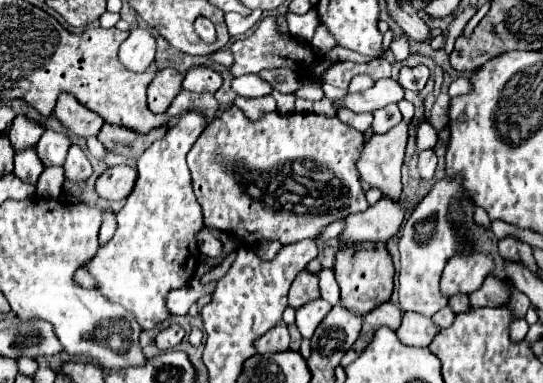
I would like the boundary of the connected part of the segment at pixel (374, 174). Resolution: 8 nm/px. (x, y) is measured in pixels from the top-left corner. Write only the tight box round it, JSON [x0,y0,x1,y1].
[358,100,414,202]

